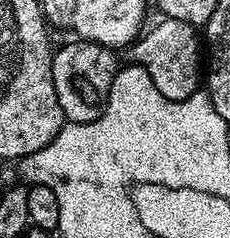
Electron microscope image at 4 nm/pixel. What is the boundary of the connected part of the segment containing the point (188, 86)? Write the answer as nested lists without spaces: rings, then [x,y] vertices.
[[[166,17],[159,21],[150,32],[145,31],[133,43],[130,50],[131,59],[148,70],[156,90],[164,95],[164,98],[168,98],[169,101],[184,101],[194,92],[199,91],[202,82],[201,73],[197,73],[200,66],[202,40],[195,25]]]

